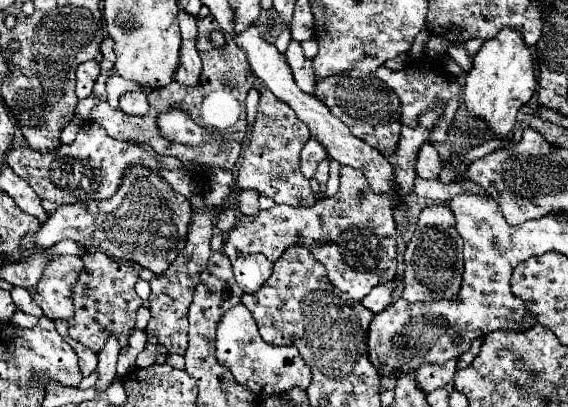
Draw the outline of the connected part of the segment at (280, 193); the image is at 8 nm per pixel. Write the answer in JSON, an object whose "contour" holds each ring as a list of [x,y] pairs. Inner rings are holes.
{"contour":[[[248,74],[248,80],[252,80],[254,86],[260,88],[260,106],[234,192],[238,194],[240,190],[258,190],[262,196],[272,198],[276,204],[310,206],[316,198],[310,190],[310,182],[300,170],[300,152],[310,138],[310,130],[300,120],[296,120],[292,108],[288,108],[288,104],[284,104],[268,88],[264,88],[264,84],[254,74]]]}

